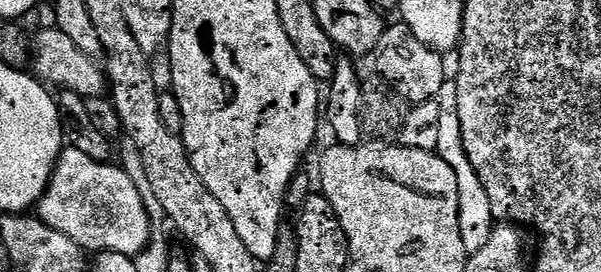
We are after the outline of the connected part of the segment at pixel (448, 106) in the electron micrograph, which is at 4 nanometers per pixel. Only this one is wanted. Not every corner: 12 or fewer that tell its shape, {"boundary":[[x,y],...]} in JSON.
{"boundary":[[458,85],[440,90],[438,156],[456,170],[460,238],[472,254],[496,221],[462,145]]}

